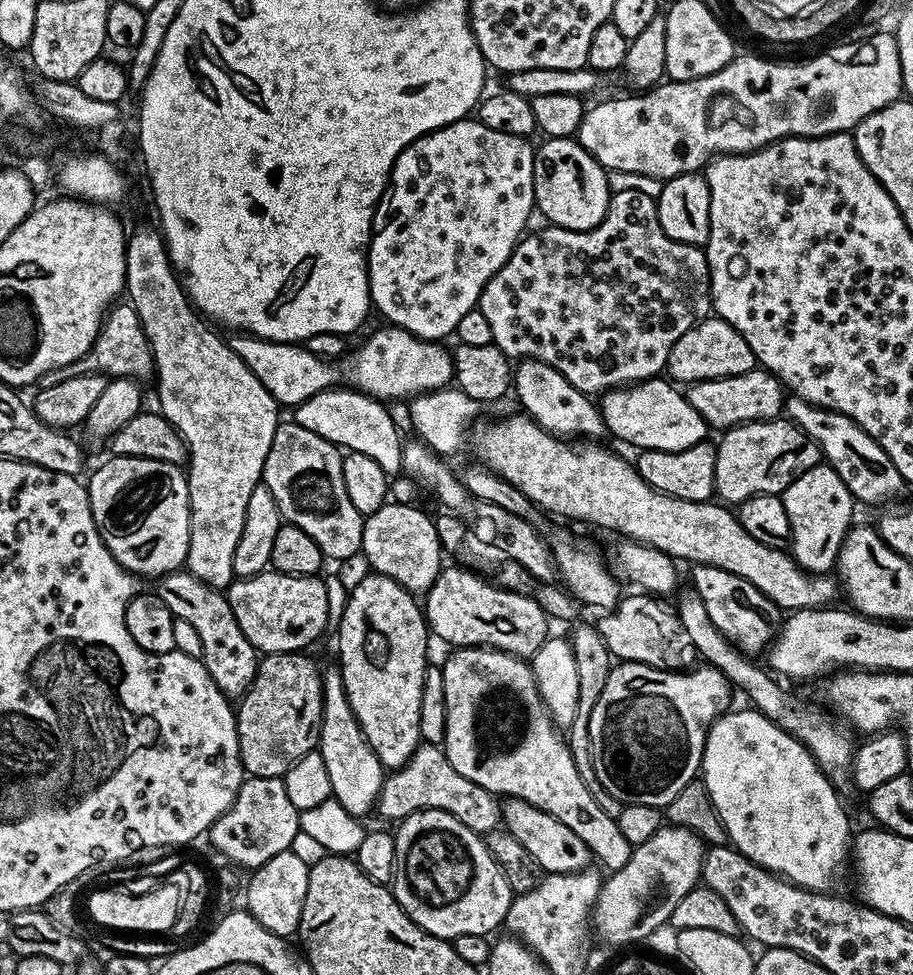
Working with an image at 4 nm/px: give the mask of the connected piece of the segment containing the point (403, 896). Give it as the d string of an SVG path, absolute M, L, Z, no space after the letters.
M426 810L415 812L402 820L395 829L395 874L393 896L402 910L426 933L451 941L462 934L491 935L503 921L507 921L512 909L514 893L486 846L485 837L462 825L458 818L446 811Z

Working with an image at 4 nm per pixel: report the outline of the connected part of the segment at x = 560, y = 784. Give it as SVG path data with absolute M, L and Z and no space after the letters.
M460 646L453 652L456 653L442 664L448 686L446 734L442 747L448 755L450 766L454 766L462 778L470 778L470 782L482 786L497 797L525 800L530 802L530 806L562 822L562 826L570 826L570 830L574 830L574 834L586 842L598 864L600 860L601 869L608 868L609 873L622 870L622 866L630 862L634 846L626 842L622 830L618 830L615 815L600 808L587 782L580 777L580 768L567 742L560 737L561 729L552 721L552 715L548 713L548 707L540 696L531 663L487 646Z

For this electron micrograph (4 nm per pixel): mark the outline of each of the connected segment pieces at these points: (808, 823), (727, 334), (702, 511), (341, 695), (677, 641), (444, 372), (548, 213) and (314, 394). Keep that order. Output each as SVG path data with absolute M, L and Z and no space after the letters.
M729 710L708 728L704 743L702 780L707 799L716 810L719 827L729 836L731 847L750 858L768 872L808 888L811 892L827 893L836 880L836 872L850 860L852 828L848 816L840 805L841 793L828 781L824 771L816 764L816 758L793 736L782 731L762 713L755 710L735 712Z
M701 319L690 330L686 330L686 334L678 338L678 342L674 342L666 369L667 375L673 381L687 386L703 380L746 374L757 367L756 356L750 350L746 338L742 338L742 334L738 334L738 330L734 330L734 326L730 326L725 320L711 319Z
M519 414L520 416L508 416L505 420L500 420L497 424L486 424L482 428L471 433L470 444L476 447L475 459L484 467L489 468L491 472L496 472L506 482L510 482L518 490L522 490L522 494L527 500L532 501L537 509L543 510L550 514L553 512L556 516L569 516L572 520L585 520L588 524L597 524L600 528L609 528L612 532L621 532L621 537L629 540L635 540L637 544L649 544L652 548L657 548L659 552L664 552L667 556L672 557L677 562L689 560L689 565L695 566L697 564L709 564L710 566L718 566L722 570L730 570L730 574L738 574L738 578L746 578L746 582L750 582L762 594L766 594L766 598L770 598L770 602L774 602L781 610L799 610L801 608L823 608L831 605L832 600L838 596L838 584L831 575L817 574L815 572L807 572L805 568L800 568L791 555L784 548L771 548L762 542L758 542L758 538L750 538L750 534L746 534L746 530L739 522L737 513L731 507L725 506L720 502L701 502L699 500L683 500L682 498L674 498L667 496L665 492L659 492L654 486L650 486L638 474L635 463L623 460L616 452L611 452L608 448L603 448L600 442L576 442L572 445L567 439L552 435L542 425L537 424L532 420L532 417L527 414Z
M332 666L325 670L322 687L324 704L318 751L326 762L326 774L330 774L332 796L352 816L364 818L368 811L371 813L376 807L376 798L384 785L386 770L380 765L380 759L374 754L370 742L366 742L354 718L354 710L350 710L339 667Z
M651 594L625 595L615 608L605 611L598 627L602 642L606 642L608 653L617 661L638 662L658 670L678 672L688 670L697 663L698 653L686 626L682 626L675 607Z
M383 326L348 361L344 364L345 385L372 396L375 400L389 402L388 400L404 400L423 396L426 392L438 392L442 388L447 388L453 383L454 371L452 352L444 349L443 343L435 340L423 340L406 330L395 326Z
M553 136L535 149L534 198L549 225L585 232L606 218L610 189L608 172L581 146L579 139Z
M232 334L227 337L230 350L246 362L246 366L266 386L269 394L276 399L277 405L295 406L307 400L317 399L321 394L337 387L341 383L340 372L328 360L315 356L311 347L300 344L276 344L272 340L263 340L247 334Z

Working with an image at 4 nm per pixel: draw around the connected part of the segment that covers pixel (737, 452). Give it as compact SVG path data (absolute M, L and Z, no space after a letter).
M788 418L755 420L749 424L739 424L727 429L721 436L724 437L716 444L715 495L728 506L738 506L752 496L780 496L796 479L806 474L806 470L817 467L822 460L819 445Z

